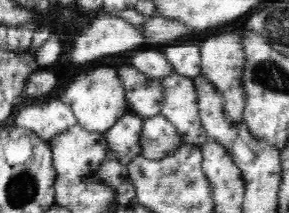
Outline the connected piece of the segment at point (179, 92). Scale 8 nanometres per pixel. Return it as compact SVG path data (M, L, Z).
M170 75L163 83L163 107L159 113L168 119L183 144L201 146L208 141L198 111L198 93L191 78Z

